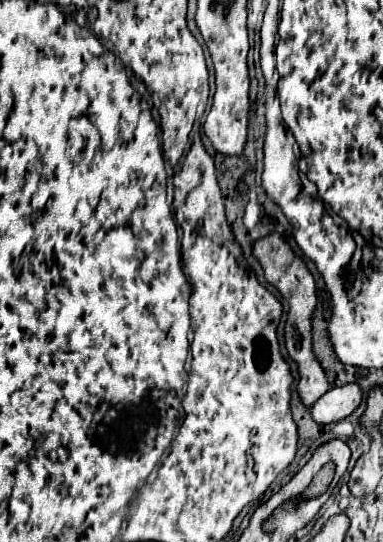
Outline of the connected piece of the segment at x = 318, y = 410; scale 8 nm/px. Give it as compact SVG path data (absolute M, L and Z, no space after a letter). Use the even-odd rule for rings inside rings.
M345 385L327 391L311 409L311 417L319 427L347 419L361 403L359 385Z

